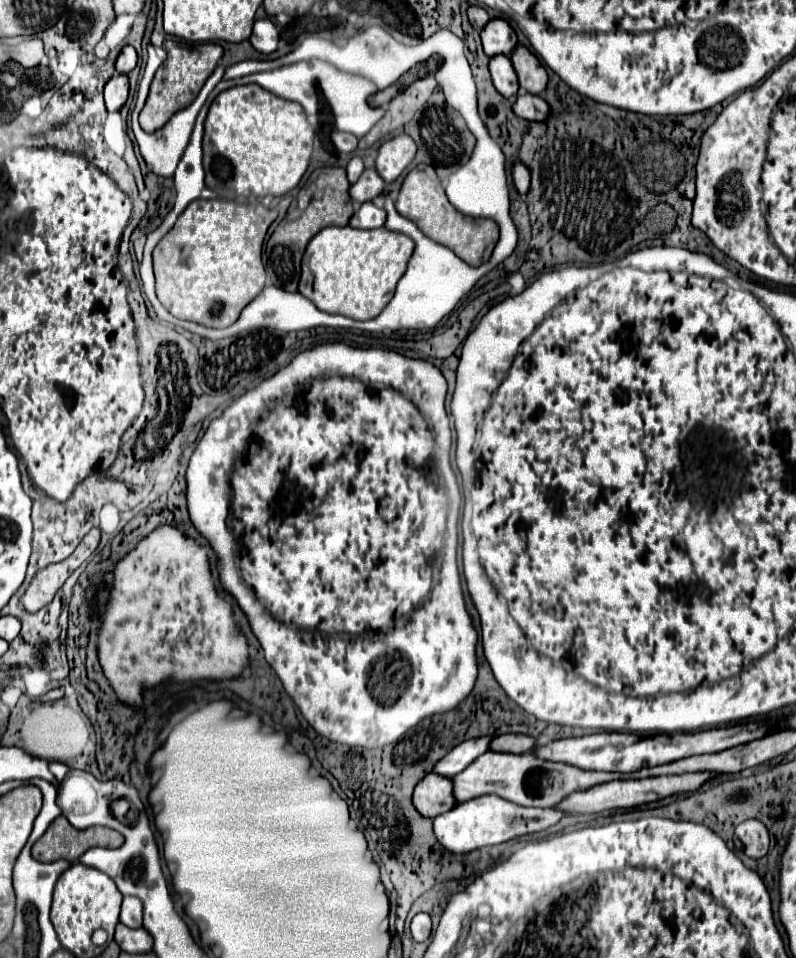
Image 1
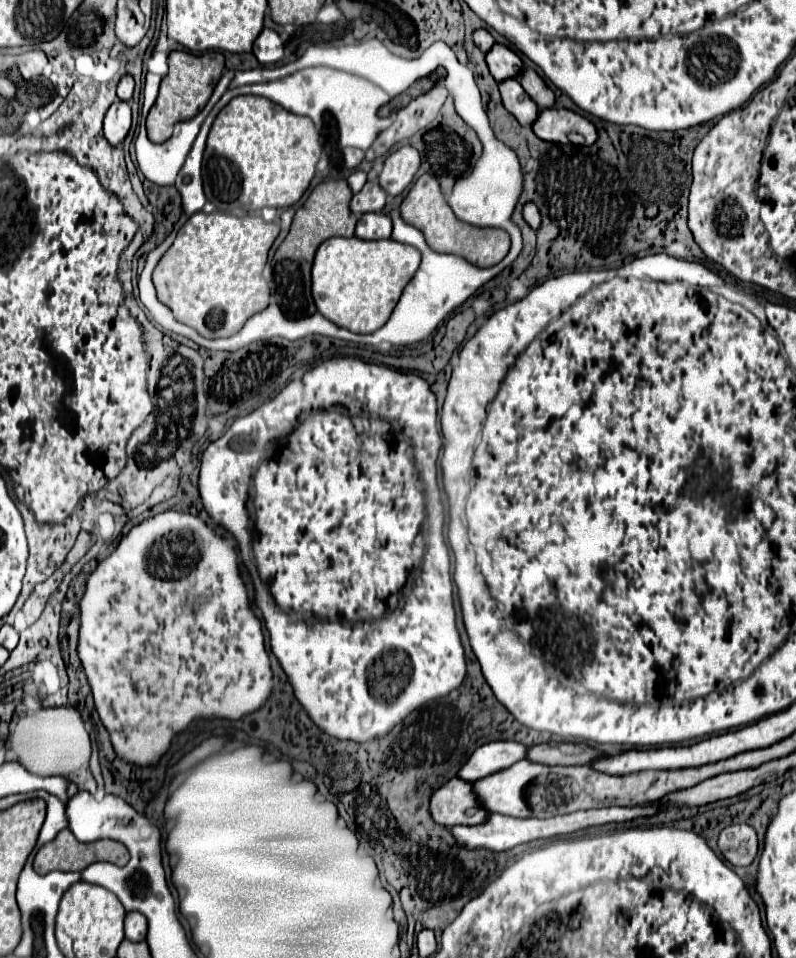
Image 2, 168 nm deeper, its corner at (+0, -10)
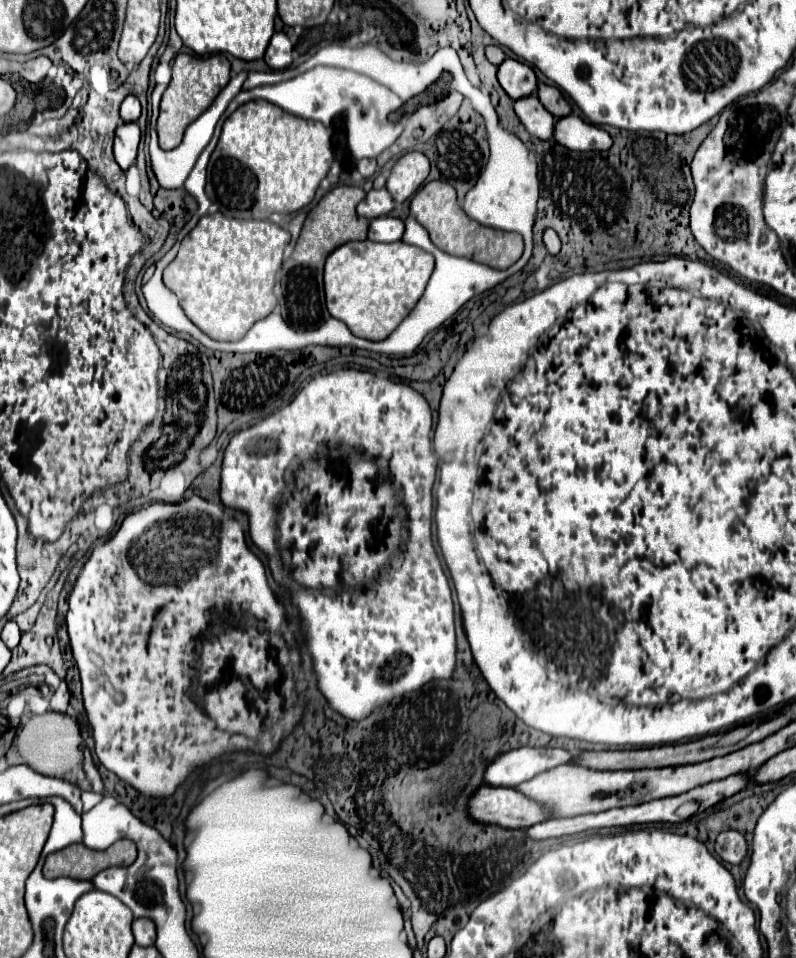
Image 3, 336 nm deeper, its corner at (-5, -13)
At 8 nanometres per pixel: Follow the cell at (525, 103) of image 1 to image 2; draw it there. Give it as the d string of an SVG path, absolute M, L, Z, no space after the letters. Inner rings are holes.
M551 107L551 109L543 109L537 117L537 121L533 123L533 133L543 139L543 141L551 141L551 143L569 143L569 133L579 133L585 137L585 145L593 145L597 141L597 127L569 111L569 109L559 109L559 107Z

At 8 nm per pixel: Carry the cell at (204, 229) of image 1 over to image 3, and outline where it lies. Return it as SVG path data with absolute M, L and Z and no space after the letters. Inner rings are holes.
M220 212L206 214L198 220L194 230L182 240L178 256L164 270L164 284L178 296L184 314L210 338L222 342L234 342L244 338L252 324L266 318L274 306L274 282L276 272L282 266L284 248L290 242L290 232L270 220L238 220Z

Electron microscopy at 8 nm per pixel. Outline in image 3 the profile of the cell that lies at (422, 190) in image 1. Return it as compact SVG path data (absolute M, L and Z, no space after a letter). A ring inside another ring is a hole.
M436 180L426 182L410 202L410 216L414 216L428 230L430 240L442 252L466 256L474 262L486 264L496 270L506 270L508 266L512 266L522 256L524 250L524 242L520 234L494 230L470 220L456 202L456 190L446 182L436 182Z

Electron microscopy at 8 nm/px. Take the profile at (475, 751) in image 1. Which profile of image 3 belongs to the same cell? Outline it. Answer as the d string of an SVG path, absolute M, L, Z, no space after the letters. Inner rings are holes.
M516 748L498 754L484 770L484 782L490 786L518 786L532 776L560 766L570 764L572 754L564 748Z

